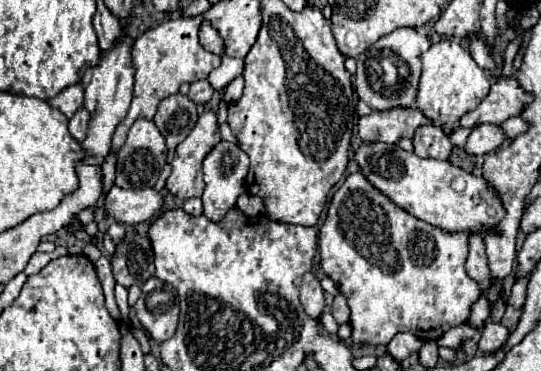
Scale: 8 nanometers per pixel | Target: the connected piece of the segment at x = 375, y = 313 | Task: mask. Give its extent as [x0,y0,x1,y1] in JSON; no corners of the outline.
[318,171,498,347]

